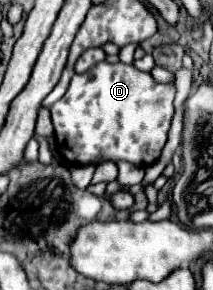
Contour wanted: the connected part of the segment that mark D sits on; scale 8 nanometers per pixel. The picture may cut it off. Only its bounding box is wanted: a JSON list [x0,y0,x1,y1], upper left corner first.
[50,64,176,166]

